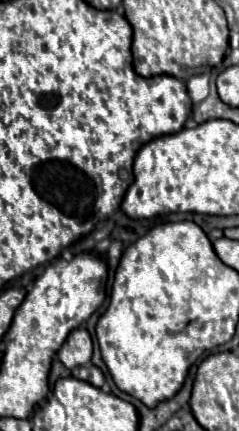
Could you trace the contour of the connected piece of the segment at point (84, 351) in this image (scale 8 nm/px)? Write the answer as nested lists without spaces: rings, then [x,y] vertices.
[[[84,327],[74,329],[66,337],[64,345],[60,347],[58,357],[60,357],[60,361],[68,369],[78,369],[80,365],[86,365],[90,361],[90,357],[92,357],[92,339],[90,339],[90,333]]]

